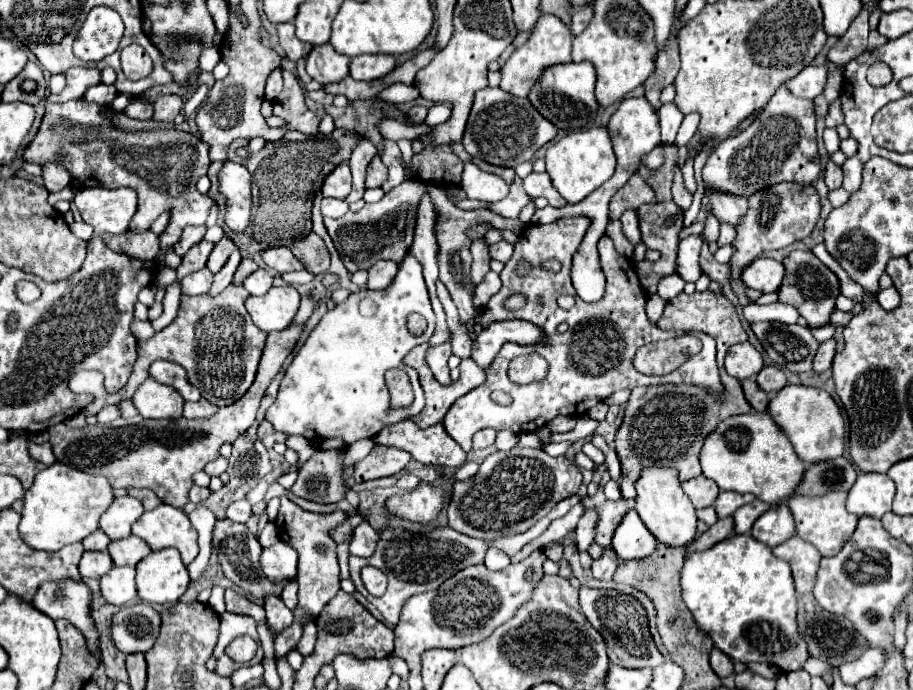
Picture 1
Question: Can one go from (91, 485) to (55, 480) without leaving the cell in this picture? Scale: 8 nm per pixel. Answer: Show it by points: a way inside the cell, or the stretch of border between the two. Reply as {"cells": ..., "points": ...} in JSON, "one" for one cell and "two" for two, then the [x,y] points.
{"cells":"one","points":[[73,484]]}

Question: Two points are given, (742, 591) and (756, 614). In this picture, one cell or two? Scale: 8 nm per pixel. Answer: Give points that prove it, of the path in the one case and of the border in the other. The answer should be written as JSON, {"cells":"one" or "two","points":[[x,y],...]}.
{"cells":"one","points":[[748,605]]}

